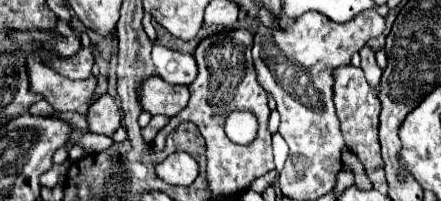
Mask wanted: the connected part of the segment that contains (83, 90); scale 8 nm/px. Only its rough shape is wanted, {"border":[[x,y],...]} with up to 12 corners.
{"border":[[34,60],[32,90],[58,112],[88,112],[94,76],[70,80]]}

